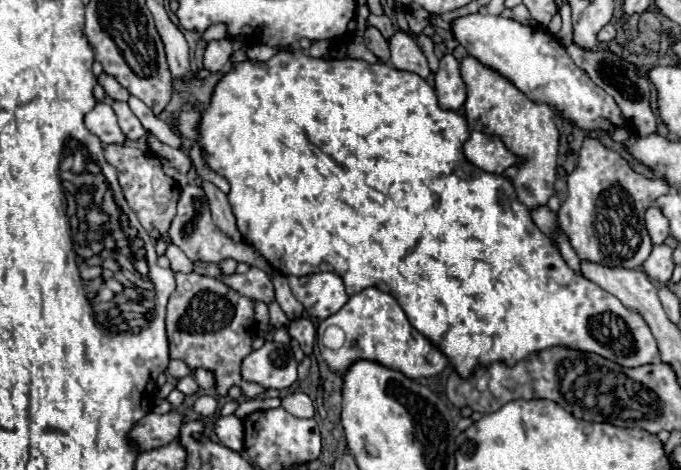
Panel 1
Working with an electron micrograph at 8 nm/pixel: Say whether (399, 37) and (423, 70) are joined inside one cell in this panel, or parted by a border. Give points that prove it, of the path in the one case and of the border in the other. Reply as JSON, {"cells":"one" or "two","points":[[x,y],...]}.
{"cells":"one","points":[[423,64]]}

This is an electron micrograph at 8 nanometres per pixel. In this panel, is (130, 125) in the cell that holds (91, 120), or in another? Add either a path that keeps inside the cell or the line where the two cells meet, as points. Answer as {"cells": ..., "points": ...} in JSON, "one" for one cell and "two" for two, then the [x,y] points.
{"cells":"two","points":[[111,102],[114,112],[117,116],[118,124],[120,125],[122,132],[124,132],[124,134],[127,136],[127,139]]}

